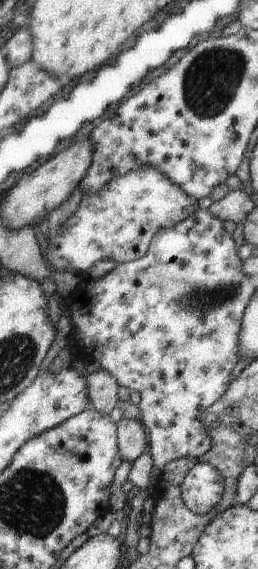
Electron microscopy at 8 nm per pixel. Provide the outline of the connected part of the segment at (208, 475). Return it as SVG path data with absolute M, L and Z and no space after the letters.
M196 463L180 485L183 503L192 512L203 515L217 507L223 486L224 479L218 469L206 463Z

